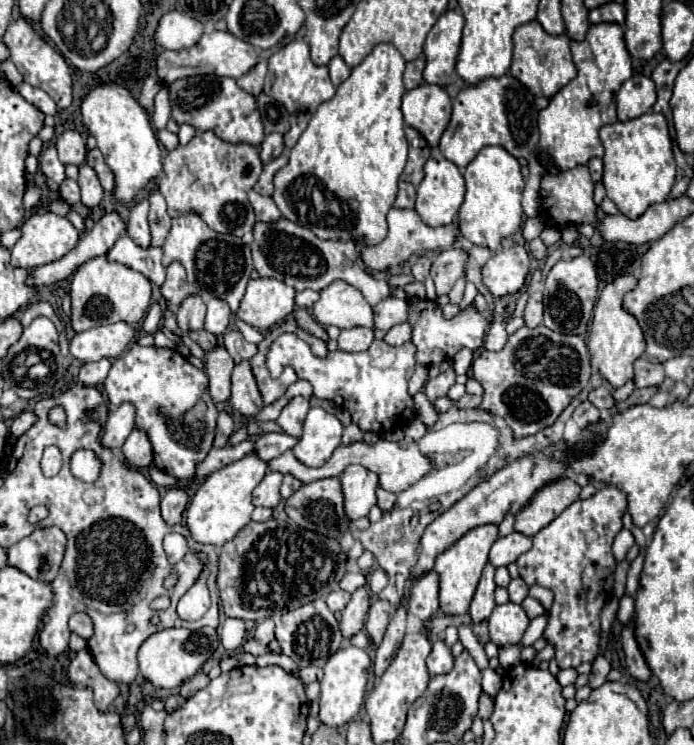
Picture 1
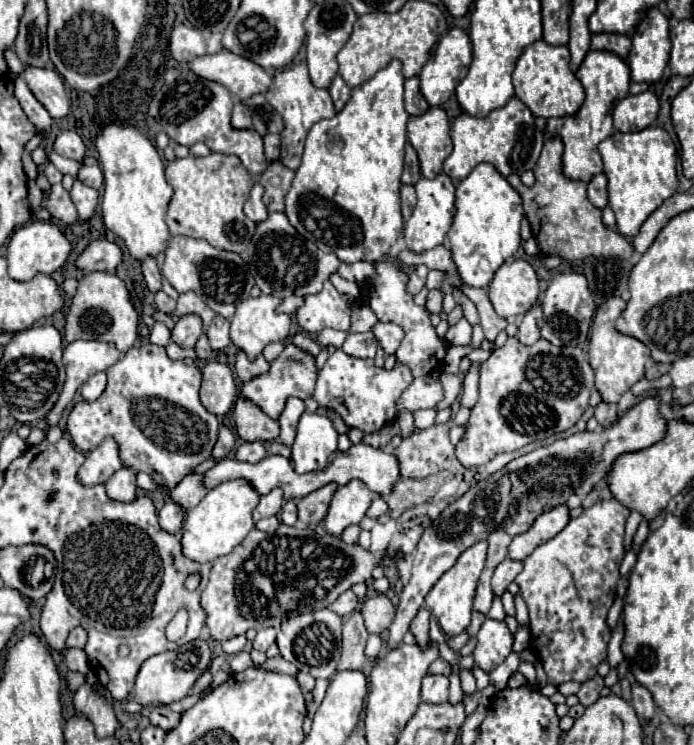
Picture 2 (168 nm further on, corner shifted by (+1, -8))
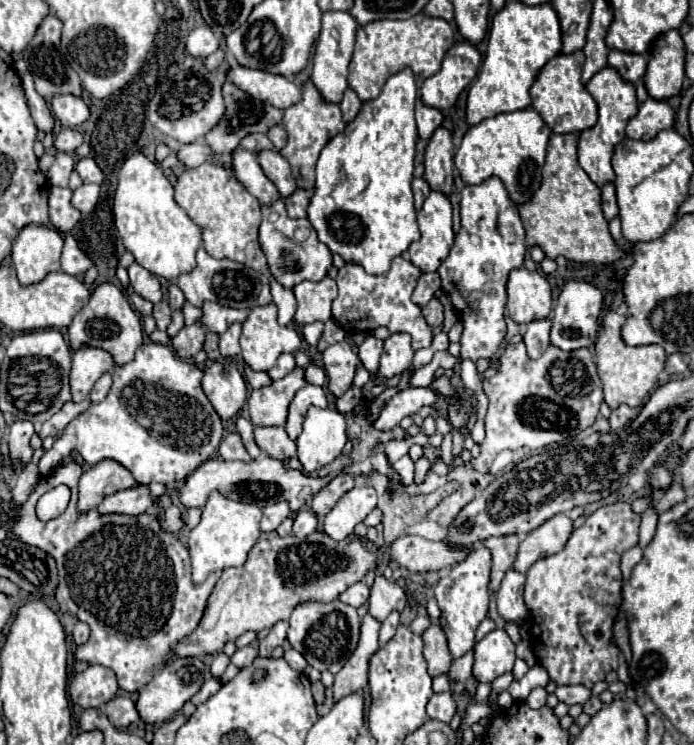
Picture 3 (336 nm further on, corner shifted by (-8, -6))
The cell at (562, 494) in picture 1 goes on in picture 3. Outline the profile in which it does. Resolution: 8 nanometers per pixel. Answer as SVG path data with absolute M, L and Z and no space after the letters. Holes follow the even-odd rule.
M563 513L551 517L549 521L545 521L545 525L541 525L541 529L533 529L533 533L529 533L527 539L519 545L513 569L519 573L527 573L527 569L537 559L559 553L565 547L571 531L573 523L569 517L565 517Z

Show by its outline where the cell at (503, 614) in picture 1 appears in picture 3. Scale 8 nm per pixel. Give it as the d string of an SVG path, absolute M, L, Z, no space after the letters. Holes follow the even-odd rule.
M495 629L475 643L473 655L473 677L479 683L491 683L495 677L513 669L515 645L503 629Z

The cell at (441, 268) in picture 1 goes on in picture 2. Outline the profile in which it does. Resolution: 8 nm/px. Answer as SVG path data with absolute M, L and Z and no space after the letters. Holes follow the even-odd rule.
M432 289L430 293L428 293L428 301L426 301L426 309L430 311L430 313L440 313L442 311L442 291L440 289Z

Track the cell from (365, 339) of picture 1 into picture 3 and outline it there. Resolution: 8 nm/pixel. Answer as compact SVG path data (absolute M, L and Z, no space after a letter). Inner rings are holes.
M369 335L369 337L361 343L361 347L359 347L359 359L361 359L361 365L363 365L369 373L377 371L381 351L383 351L383 341L377 339L377 337L373 337L373 335Z

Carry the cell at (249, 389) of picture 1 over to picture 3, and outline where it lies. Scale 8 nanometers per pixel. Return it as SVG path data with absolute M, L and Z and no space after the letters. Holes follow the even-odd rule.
M257 427L255 429L255 443L269 457L279 459L285 465L295 455L295 441L291 441L287 437L283 427Z

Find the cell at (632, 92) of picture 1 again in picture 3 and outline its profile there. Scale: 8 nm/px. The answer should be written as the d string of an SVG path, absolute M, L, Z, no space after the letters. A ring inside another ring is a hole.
M647 99L639 105L639 113L627 125L627 137L639 141L651 141L659 131L673 127L675 111L667 101Z

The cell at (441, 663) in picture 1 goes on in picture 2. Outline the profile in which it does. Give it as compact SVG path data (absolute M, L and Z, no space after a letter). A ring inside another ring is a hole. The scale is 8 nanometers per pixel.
M426 673L422 679L422 699L428 703L448 701L448 677Z

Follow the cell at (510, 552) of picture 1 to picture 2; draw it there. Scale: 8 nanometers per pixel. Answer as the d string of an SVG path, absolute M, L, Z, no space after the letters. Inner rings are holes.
M506 557L506 559L496 567L496 571L494 571L494 575L492 575L494 595L500 597L520 571L522 571L522 561L514 561L514 559Z

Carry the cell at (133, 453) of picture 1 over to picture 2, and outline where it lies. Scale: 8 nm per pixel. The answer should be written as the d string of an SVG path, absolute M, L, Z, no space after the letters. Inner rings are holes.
M130 467L116 471L116 475L112 475L112 479L108 479L106 483L108 497L116 501L132 501L136 497L136 489L136 473Z

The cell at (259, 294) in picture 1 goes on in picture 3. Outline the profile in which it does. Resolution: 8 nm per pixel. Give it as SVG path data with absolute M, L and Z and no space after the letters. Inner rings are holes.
M271 303L267 307L253 307L249 319L243 325L241 335L241 357L253 371L269 371L281 353L293 353L301 347L301 337L295 327L281 327L277 323L277 307Z

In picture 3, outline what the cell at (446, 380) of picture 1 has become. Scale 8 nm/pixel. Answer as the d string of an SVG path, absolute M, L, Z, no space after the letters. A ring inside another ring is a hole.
M415 387L415 389L399 391L395 397L391 397L385 403L379 419L375 421L375 429L389 431L395 425L399 425L403 417L417 413L423 405L433 405L435 401L437 401L437 395L429 387Z

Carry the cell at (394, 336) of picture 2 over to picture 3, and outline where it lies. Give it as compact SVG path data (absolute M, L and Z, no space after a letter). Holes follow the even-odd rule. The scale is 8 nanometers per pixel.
M393 333L385 341L385 351L381 355L381 365L377 369L377 377L381 379L391 379L405 371L411 361L413 361L413 347L411 347L411 337L409 333Z

